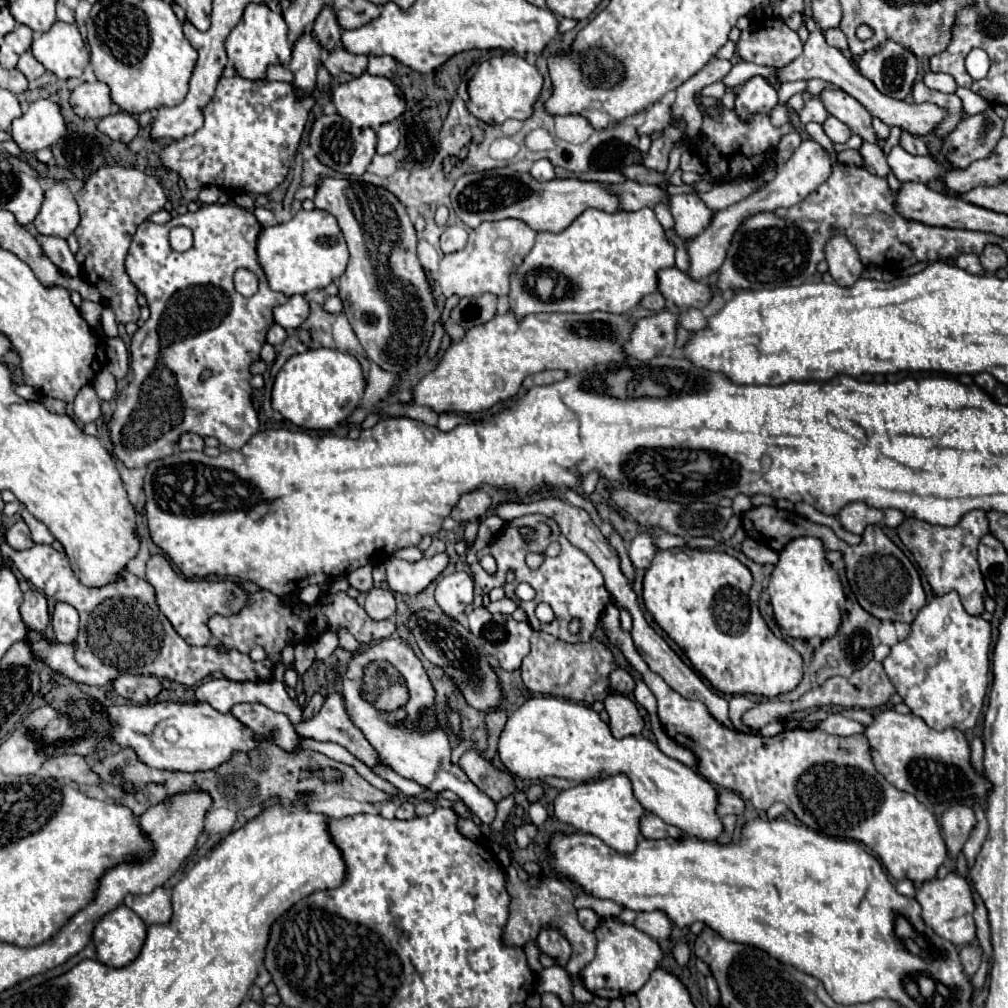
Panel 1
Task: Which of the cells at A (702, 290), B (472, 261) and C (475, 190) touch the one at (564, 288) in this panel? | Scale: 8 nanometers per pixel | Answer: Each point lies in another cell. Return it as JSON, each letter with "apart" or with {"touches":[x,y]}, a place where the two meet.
{"A":{"touches":[659,271]},"B":{"touches":[519,265]},"C":{"touches":[576,218]}}

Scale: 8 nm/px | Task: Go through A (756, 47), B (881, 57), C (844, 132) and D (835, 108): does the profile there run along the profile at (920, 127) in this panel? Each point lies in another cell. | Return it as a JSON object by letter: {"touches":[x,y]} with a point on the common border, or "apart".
{"A":{"touches":[793,60]},"B":{"touches":[877,88]},"C":"apart","D":{"touches":[856,100]}}

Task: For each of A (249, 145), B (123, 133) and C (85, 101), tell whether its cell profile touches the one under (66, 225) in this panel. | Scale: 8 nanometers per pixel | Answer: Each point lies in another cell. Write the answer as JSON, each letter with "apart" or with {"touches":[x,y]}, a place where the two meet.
{"A":"apart","B":"apart","C":"apart"}

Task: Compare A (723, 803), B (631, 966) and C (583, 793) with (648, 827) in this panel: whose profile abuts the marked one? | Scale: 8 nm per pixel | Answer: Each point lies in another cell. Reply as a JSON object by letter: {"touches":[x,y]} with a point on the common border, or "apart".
{"A":"apart","B":"apart","C":{"touches":[639,824]}}

